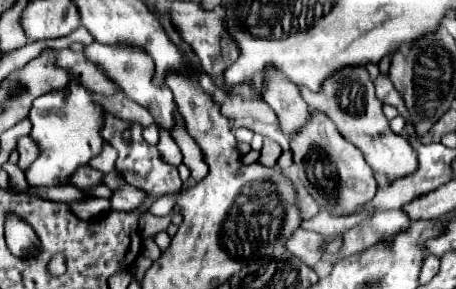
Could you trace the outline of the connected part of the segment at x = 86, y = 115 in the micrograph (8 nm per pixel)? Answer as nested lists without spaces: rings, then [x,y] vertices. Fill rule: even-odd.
[[[69,73],[69,85],[61,91],[49,91],[33,101],[29,111],[31,121],[31,137],[37,141],[41,153],[33,165],[27,167],[25,177],[29,185],[53,187],[65,185],[65,179],[71,177],[79,167],[89,165],[93,157],[97,157],[105,145],[101,135],[101,127],[105,125],[105,109],[95,103],[93,95],[77,81],[77,77]]]

